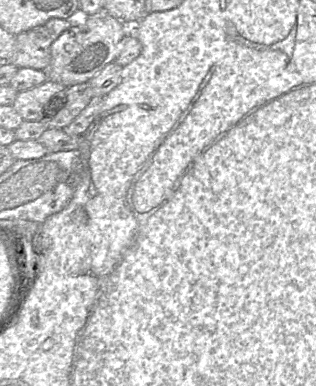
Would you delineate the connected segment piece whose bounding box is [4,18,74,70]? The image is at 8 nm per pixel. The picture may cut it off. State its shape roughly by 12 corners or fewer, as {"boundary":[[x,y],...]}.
{"boundary":[[52,18],[16,35],[10,62],[44,70],[52,43],[73,21]]}

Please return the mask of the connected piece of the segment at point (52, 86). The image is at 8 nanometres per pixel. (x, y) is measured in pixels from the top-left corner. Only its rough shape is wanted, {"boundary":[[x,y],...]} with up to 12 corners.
{"boundary":[[47,80],[19,92],[12,106],[24,120],[40,121],[53,100],[64,101],[62,84]]}

